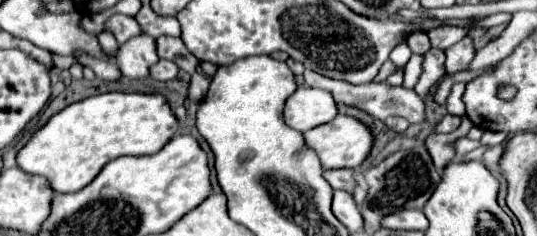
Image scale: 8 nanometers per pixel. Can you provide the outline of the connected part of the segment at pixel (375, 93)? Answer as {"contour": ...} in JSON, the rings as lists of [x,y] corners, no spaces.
{"contour":[[[304,71],[304,79],[306,85],[310,87],[318,87],[324,89],[328,93],[334,95],[336,103],[346,103],[352,107],[358,107],[378,119],[386,119],[390,115],[400,115],[406,117],[410,123],[424,123],[426,121],[426,111],[424,111],[424,101],[420,99],[420,95],[414,89],[404,89],[404,87],[390,87],[386,83],[368,83],[368,85],[352,85],[348,81],[336,81],[336,79],[328,79],[324,75],[318,75],[316,71]]]}

